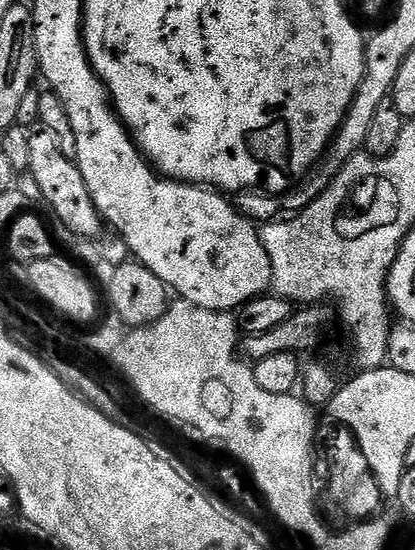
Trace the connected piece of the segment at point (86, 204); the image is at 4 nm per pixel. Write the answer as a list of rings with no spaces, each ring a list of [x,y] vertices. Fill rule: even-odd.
[[[35,130],[29,138],[29,170],[41,188],[43,204],[51,207],[51,212],[75,236],[84,236],[85,241],[95,242],[105,229],[105,221],[99,215],[97,206],[93,206],[93,198],[89,198],[89,186],[85,186],[85,178],[81,178],[81,170],[74,159],[65,154],[55,141],[55,135],[46,130]]]

